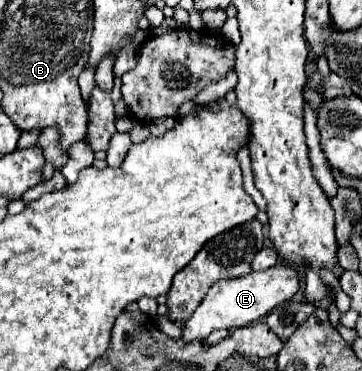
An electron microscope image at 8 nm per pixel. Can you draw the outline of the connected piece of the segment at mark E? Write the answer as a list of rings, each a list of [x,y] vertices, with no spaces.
[[[276,264],[270,270],[250,272],[248,276],[240,276],[234,280],[218,280],[212,284],[196,312],[190,320],[184,322],[182,328],[182,340],[204,340],[212,330],[226,328],[234,330],[240,326],[248,326],[260,318],[264,318],[272,308],[276,308],[280,302],[290,300],[300,288],[300,272],[286,264]]]

